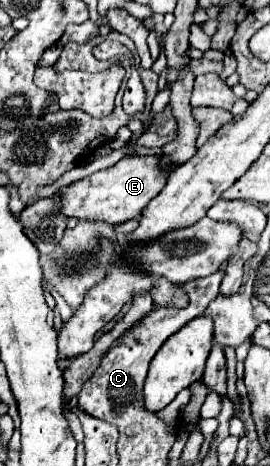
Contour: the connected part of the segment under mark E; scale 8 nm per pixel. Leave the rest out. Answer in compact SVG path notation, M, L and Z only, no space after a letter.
M124 157L114 167L92 173L60 189L58 211L66 217L76 217L78 221L106 221L118 225L128 219L138 219L138 215L142 215L142 209L162 191L166 179L168 175L162 175L162 171L158 171L158 157Z

